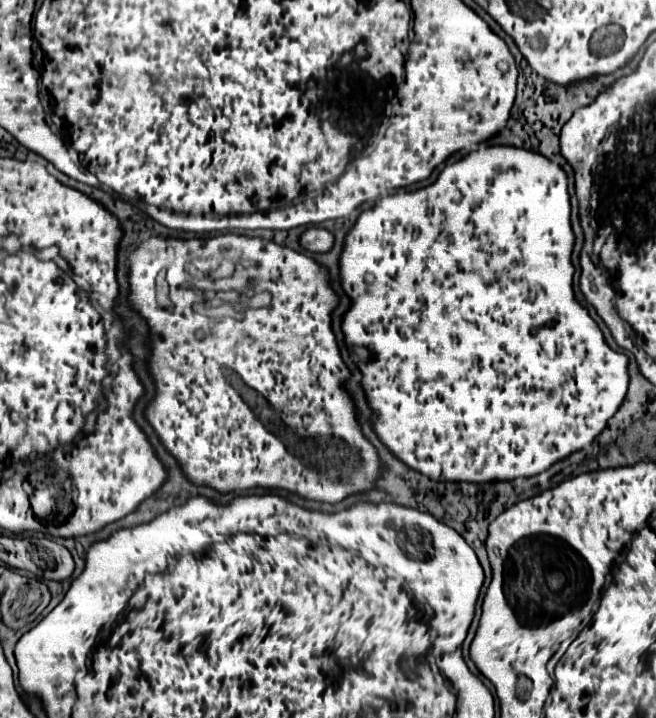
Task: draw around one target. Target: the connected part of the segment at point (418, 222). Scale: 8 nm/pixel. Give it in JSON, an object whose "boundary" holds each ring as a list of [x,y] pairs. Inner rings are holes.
{"boundary":[[[490,145],[490,147],[482,147],[478,151],[472,151],[468,155],[464,155],[460,161],[452,163],[452,165],[446,165],[438,179],[424,187],[424,189],[418,189],[418,191],[412,191],[412,193],[404,193],[404,195],[386,195],[386,197],[380,197],[374,207],[366,209],[360,213],[360,217],[356,219],[354,227],[346,233],[344,237],[344,249],[340,253],[340,285],[342,285],[342,291],[350,297],[350,309],[344,313],[342,317],[342,333],[344,333],[344,341],[346,345],[360,345],[360,347],[366,347],[370,351],[370,359],[368,361],[360,361],[360,359],[352,359],[360,373],[362,373],[362,389],[366,393],[366,401],[368,401],[368,407],[372,411],[372,417],[370,417],[370,425],[374,429],[374,433],[378,435],[378,439],[392,451],[392,455],[396,459],[400,459],[406,467],[410,469],[416,469],[418,473],[426,475],[428,479],[432,481],[452,481],[452,483],[462,483],[462,481],[468,481],[468,483],[494,483],[494,481],[512,481],[512,479],[518,479],[518,477],[534,477],[534,475],[540,475],[542,471],[546,471],[548,467],[552,467],[554,463],[566,459],[568,455],[588,447],[606,427],[608,427],[608,421],[616,415],[616,411],[620,409],[620,405],[624,403],[624,397],[628,393],[628,385],[630,385],[630,375],[628,375],[628,357],[624,353],[618,353],[618,351],[612,351],[598,327],[598,323],[590,317],[588,309],[584,305],[578,303],[578,299],[574,297],[574,289],[572,289],[572,277],[574,277],[574,265],[572,265],[572,249],[574,249],[574,231],[572,231],[572,225],[570,225],[570,193],[568,193],[568,177],[566,177],[566,171],[554,163],[552,159],[548,159],[546,155],[538,153],[538,151],[532,151],[532,149],[524,149],[524,147],[516,147],[516,145]],[[384,309],[386,309],[386,315],[388,315],[388,321],[392,319],[392,351],[394,353],[386,353],[386,325],[384,325]],[[532,329],[538,329],[536,335],[530,335]]]}

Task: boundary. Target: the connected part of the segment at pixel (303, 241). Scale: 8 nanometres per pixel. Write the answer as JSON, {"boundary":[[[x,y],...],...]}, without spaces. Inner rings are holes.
{"boundary":[[[310,227],[306,229],[302,235],[300,235],[300,245],[302,249],[310,251],[310,253],[326,253],[332,243],[334,243],[334,237],[330,231],[326,229],[320,229],[320,227]]]}

